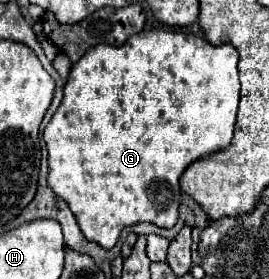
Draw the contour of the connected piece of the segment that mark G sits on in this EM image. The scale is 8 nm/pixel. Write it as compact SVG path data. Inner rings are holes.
M153 29L153 31L141 31L133 35L125 45L113 49L113 45L97 45L97 49L89 49L77 65L71 67L69 81L63 91L63 101L59 109L55 111L53 119L47 123L43 131L43 139L47 145L49 153L49 177L47 183L53 189L55 195L65 199L83 231L83 235L89 241L99 243L105 251L111 251L121 235L121 231L129 225L149 221L159 227L173 227L177 217L179 217L179 203L181 203L181 189L179 189L179 177L183 171L197 159L209 157L213 153L225 151L231 145L233 139L233 129L235 129L235 115L237 115L237 103L239 103L239 75L237 75L237 51L231 45L211 45L209 41L201 37L191 37L185 33L175 33L175 31L163 31L163 29Z

